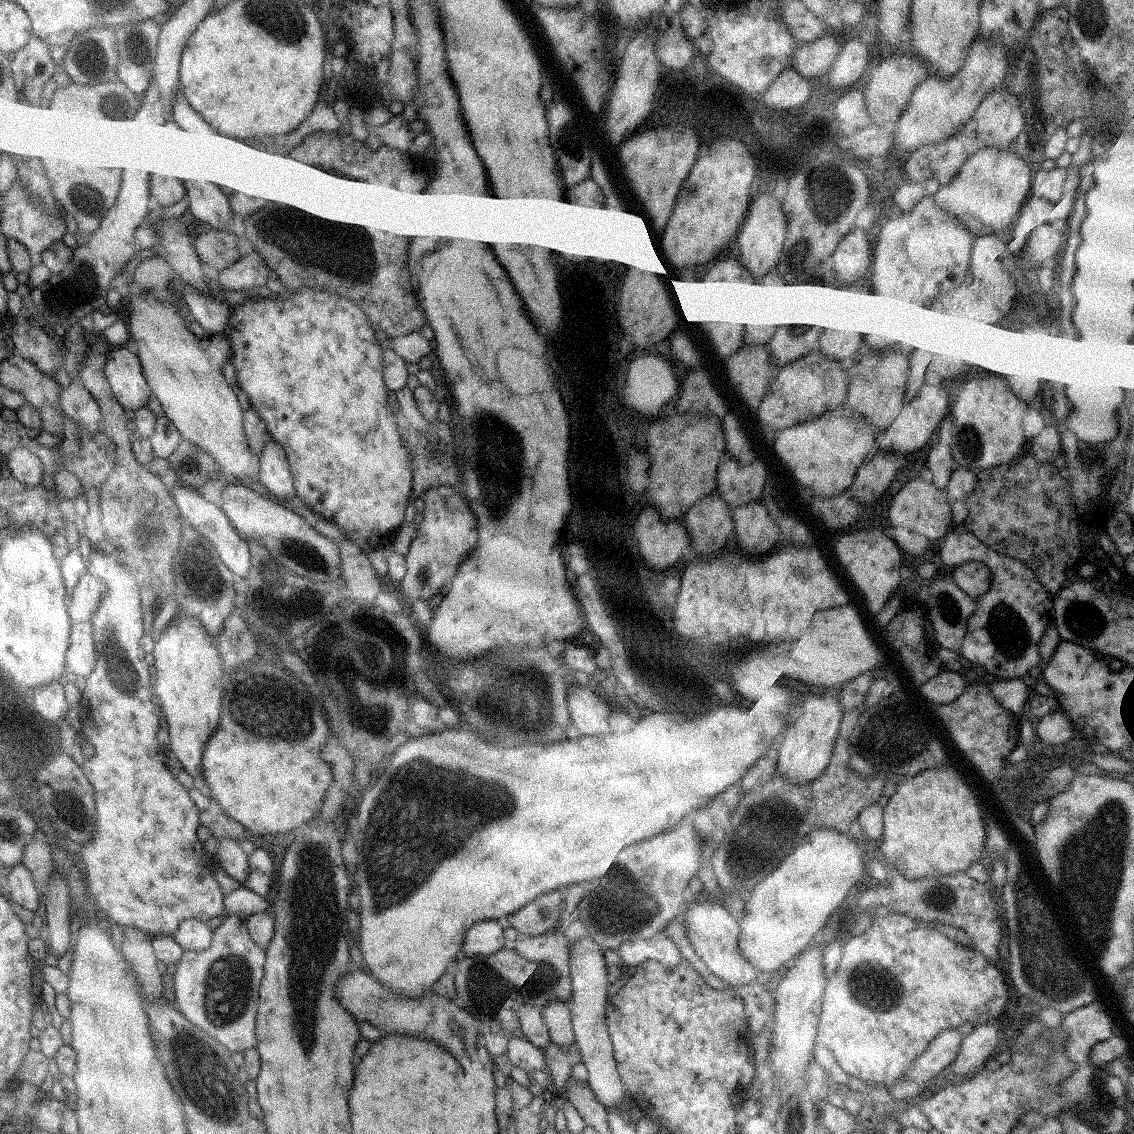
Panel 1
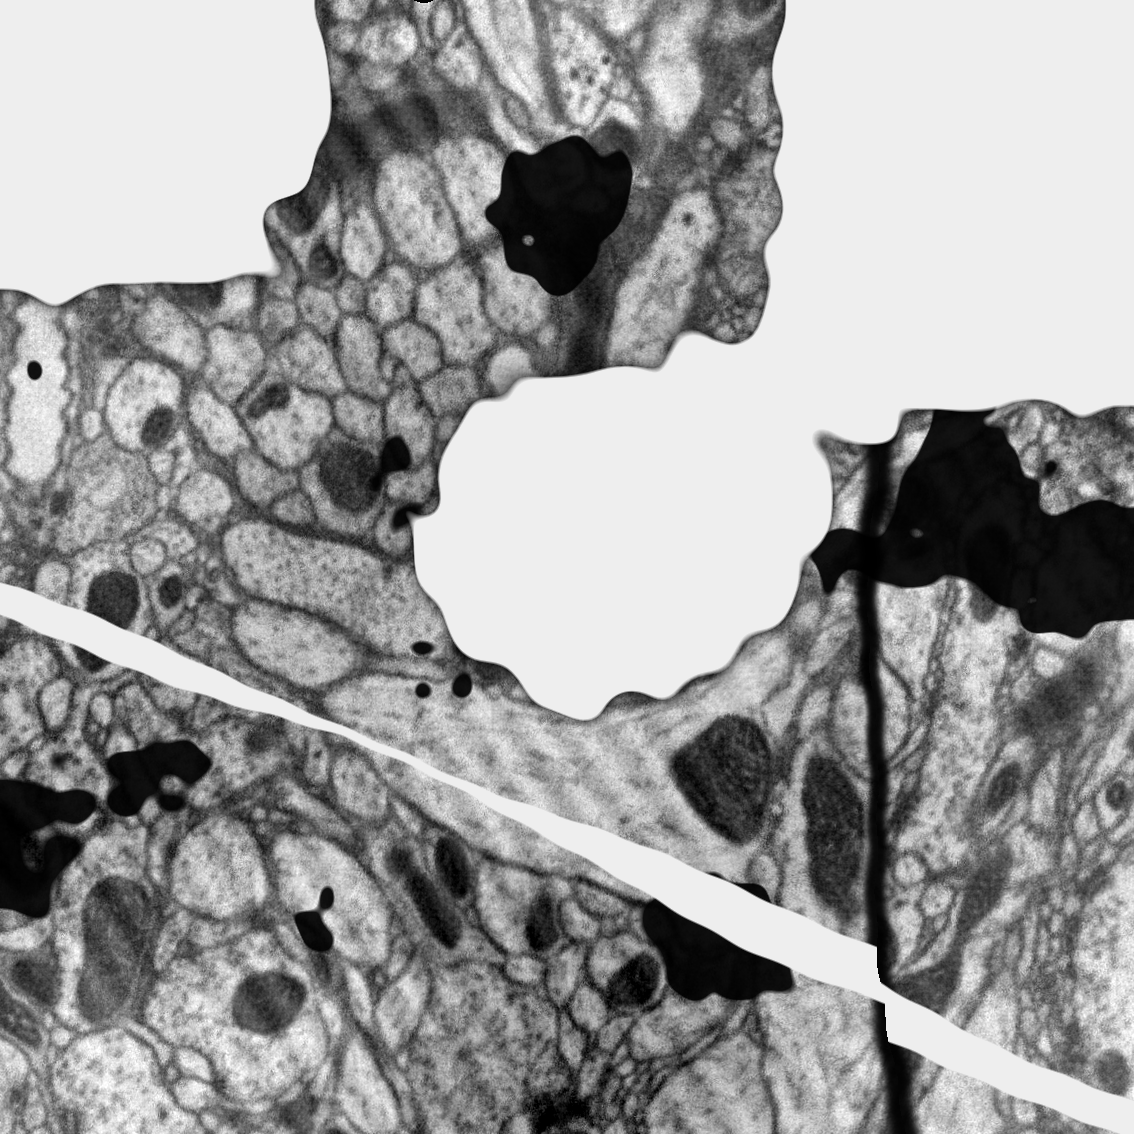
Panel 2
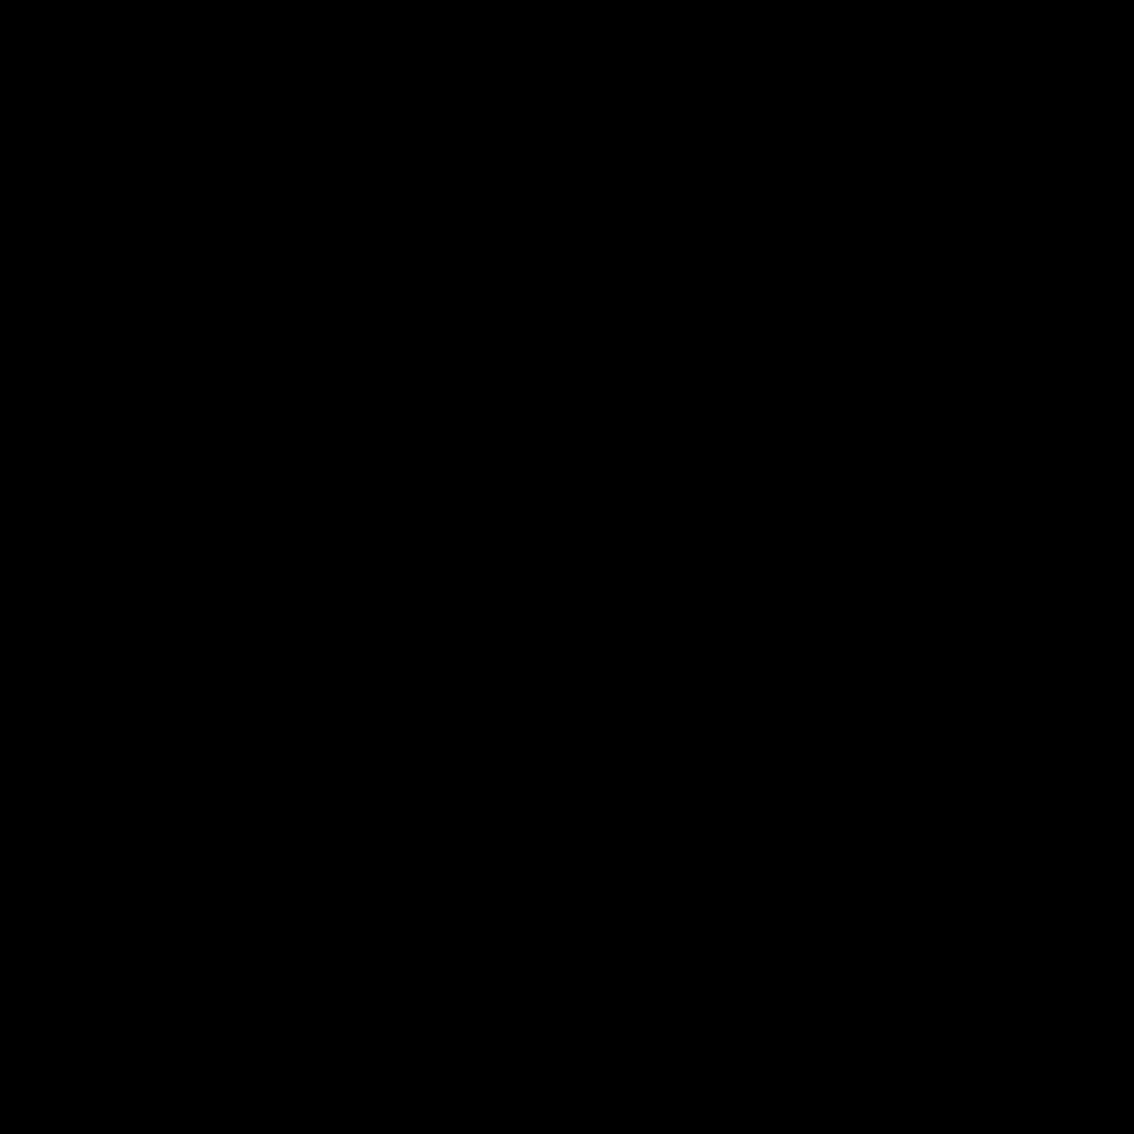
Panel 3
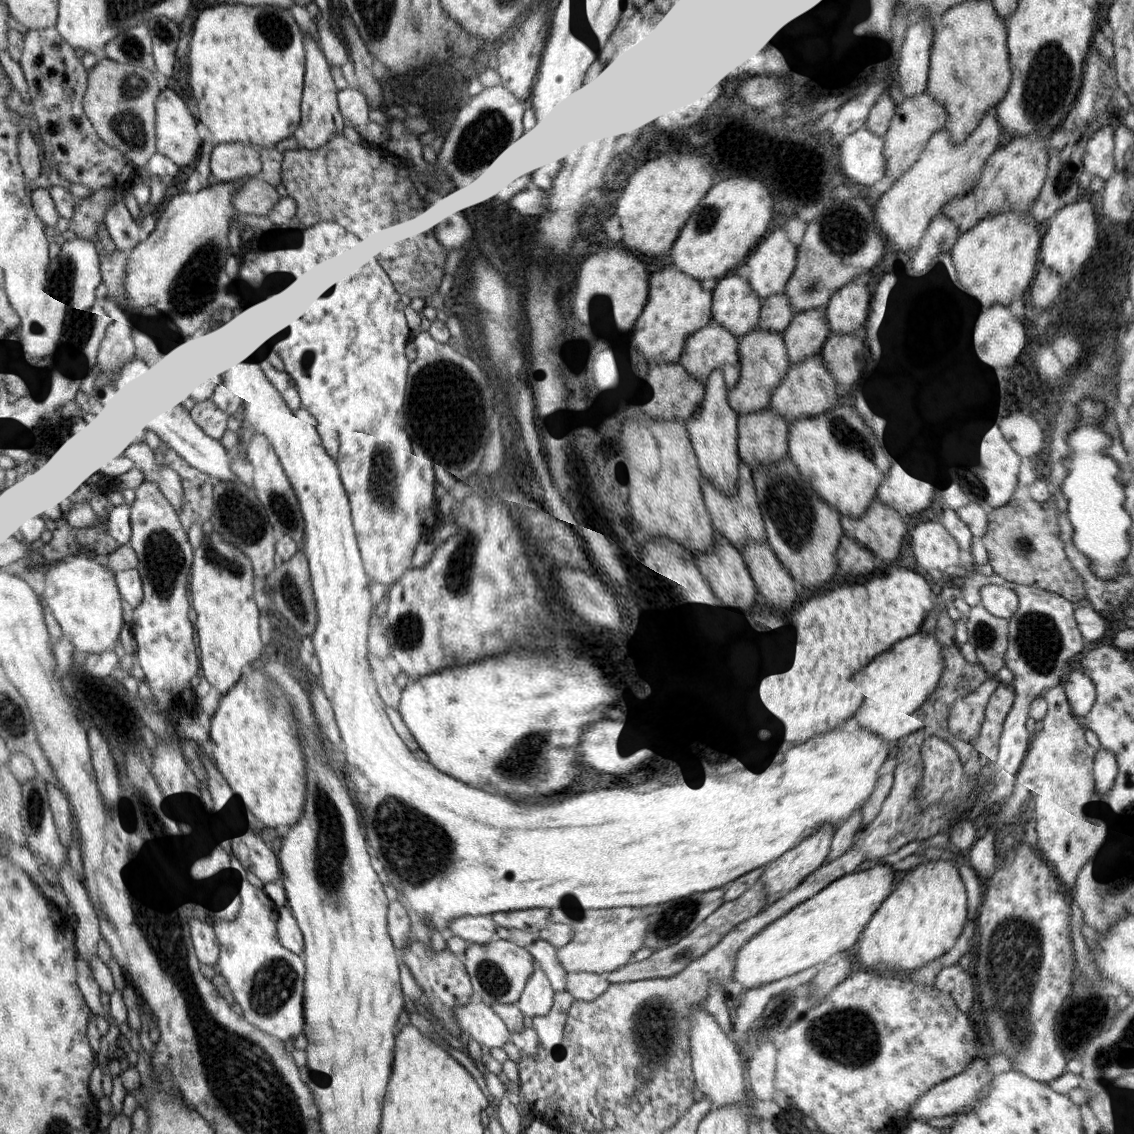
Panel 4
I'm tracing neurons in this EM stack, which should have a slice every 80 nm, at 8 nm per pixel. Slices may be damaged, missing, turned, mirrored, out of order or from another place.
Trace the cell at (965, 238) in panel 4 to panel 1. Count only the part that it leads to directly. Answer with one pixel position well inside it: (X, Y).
(990, 189)

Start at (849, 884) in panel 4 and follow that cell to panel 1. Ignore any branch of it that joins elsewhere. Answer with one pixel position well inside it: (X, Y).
(787, 909)

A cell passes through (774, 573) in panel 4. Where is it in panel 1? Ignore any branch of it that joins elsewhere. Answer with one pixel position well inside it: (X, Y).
(757, 533)

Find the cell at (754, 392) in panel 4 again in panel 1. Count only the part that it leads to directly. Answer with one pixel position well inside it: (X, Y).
(751, 372)

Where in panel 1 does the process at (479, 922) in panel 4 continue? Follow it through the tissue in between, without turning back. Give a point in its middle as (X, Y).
(485, 938)

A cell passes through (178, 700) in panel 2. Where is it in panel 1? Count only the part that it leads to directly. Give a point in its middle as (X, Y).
(946, 687)

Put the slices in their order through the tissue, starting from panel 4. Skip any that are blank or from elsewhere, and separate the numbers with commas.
4, 2, 1

